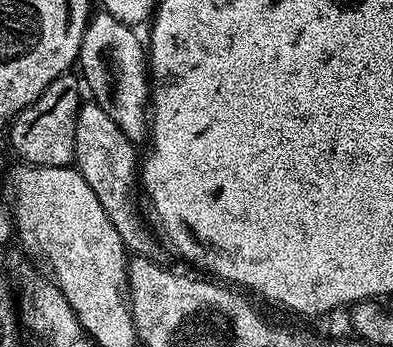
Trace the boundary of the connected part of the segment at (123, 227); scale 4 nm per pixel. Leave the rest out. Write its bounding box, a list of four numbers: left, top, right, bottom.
[73,102,155,254]

